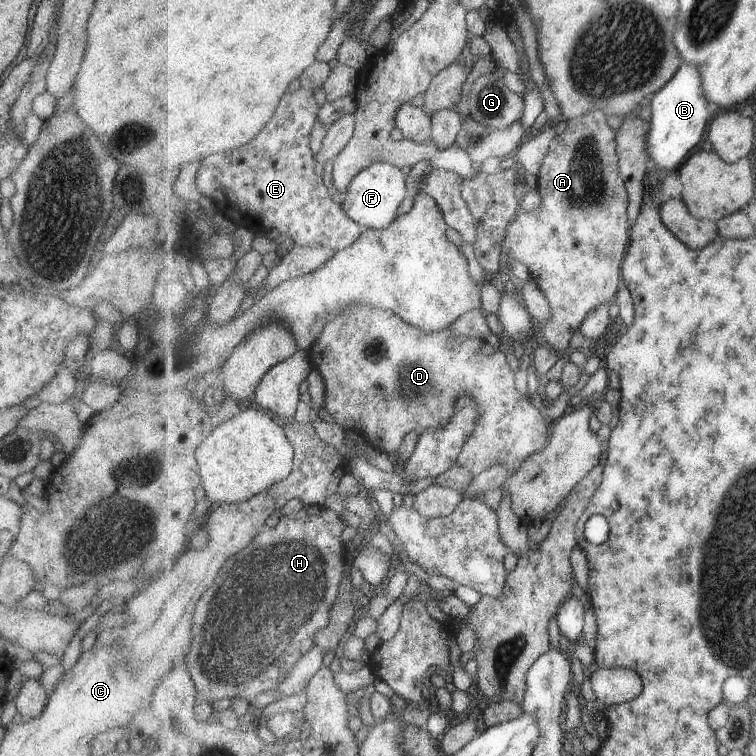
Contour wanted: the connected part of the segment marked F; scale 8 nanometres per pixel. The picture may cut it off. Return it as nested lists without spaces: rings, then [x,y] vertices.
[[[376,162],[354,178],[354,182],[343,195],[341,205],[345,214],[360,225],[368,229],[386,229],[398,217],[397,210],[407,196],[410,195],[403,170],[391,163]]]

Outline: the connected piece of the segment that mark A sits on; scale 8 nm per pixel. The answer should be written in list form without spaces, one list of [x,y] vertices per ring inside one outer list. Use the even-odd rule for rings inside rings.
[[[602,110],[585,113],[567,121],[566,129],[551,141],[538,177],[541,202],[534,211],[519,210],[516,219],[508,226],[504,240],[505,249],[501,265],[519,261],[529,268],[539,288],[549,299],[552,317],[539,326],[540,340],[551,343],[556,351],[567,352],[573,333],[591,310],[605,303],[615,302],[620,291],[622,264],[632,239],[628,208],[630,196],[626,180],[621,178],[618,155],[617,132],[607,124],[607,115]]]

